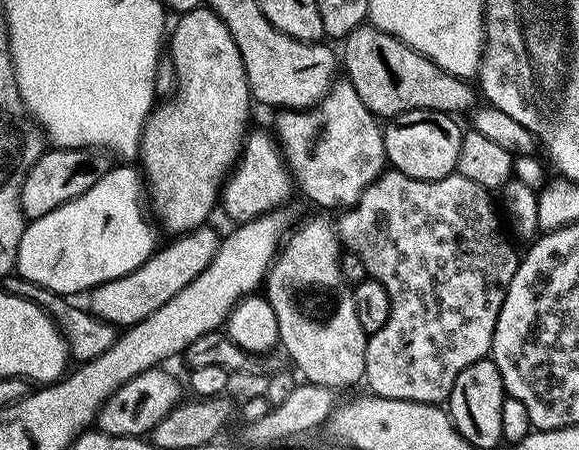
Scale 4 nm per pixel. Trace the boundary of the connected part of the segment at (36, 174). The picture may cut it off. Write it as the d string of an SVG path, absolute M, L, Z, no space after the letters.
M48 148L29 167L29 171L23 177L21 191L19 192L19 209L24 218L34 219L41 215L49 215L57 207L77 199L97 179L101 179L106 173L111 172L113 168L112 158L106 152L98 148L89 149L57 149Z

